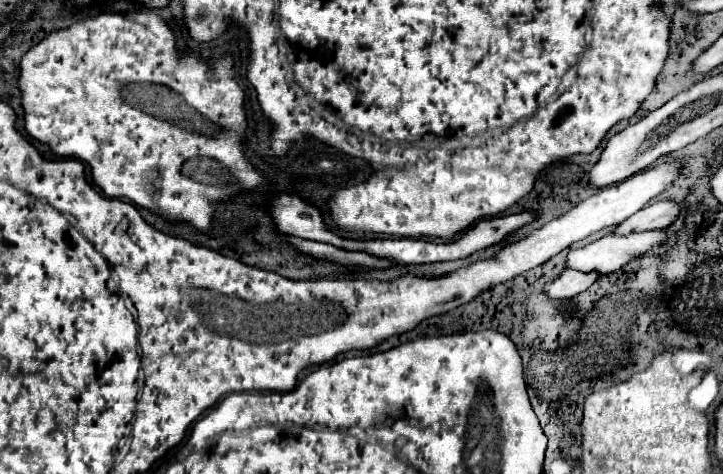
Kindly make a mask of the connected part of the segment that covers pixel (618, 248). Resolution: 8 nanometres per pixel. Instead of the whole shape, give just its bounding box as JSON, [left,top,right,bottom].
[567,227,667,273]

